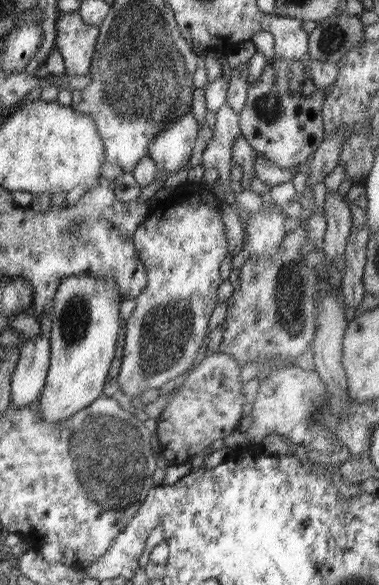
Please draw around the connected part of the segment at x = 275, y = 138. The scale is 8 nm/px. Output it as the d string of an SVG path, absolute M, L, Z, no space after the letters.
M273 57L261 76L248 84L245 105L238 113L240 134L275 166L293 168L307 161L326 135L322 120L326 92L313 81L310 69L301 60Z

